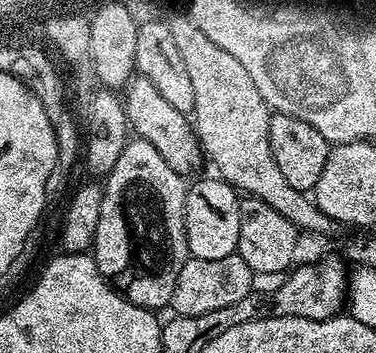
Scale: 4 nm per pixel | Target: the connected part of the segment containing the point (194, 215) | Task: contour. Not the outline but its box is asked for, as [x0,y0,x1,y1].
[186,176,240,259]

